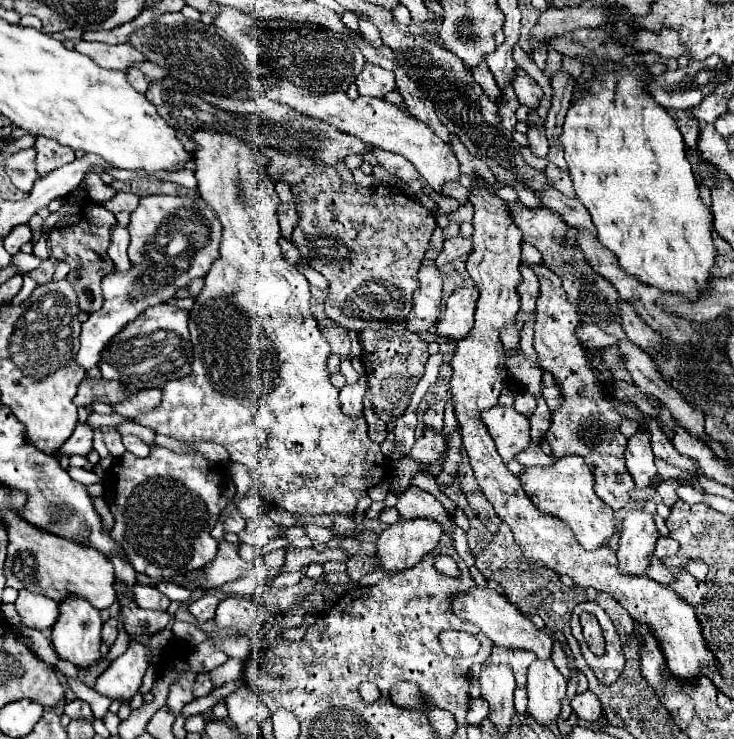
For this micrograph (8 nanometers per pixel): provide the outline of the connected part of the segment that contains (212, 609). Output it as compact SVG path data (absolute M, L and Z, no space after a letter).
M206 593L204 597L200 597L198 601L194 601L190 605L190 613L200 619L200 621L206 621L206 619L212 619L214 613L216 613L216 607L218 607L220 599L214 595L214 593Z

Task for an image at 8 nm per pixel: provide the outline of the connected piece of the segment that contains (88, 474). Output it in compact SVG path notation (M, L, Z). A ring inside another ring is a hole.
M69 467L68 474L74 481L80 481L82 485L90 485L90 483L100 481L100 477L96 477L96 474L83 468Z

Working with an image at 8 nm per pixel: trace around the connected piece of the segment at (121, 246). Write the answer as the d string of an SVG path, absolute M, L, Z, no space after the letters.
M114 225L110 231L110 245L108 245L108 255L114 261L114 265L118 269L128 269L130 267L130 259L126 255L128 249L128 231L122 225Z

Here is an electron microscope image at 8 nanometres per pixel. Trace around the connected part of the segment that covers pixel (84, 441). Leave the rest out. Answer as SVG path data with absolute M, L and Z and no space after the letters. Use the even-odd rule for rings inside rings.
M78 423L72 437L60 447L60 451L54 455L56 459L76 455L78 451L92 451L92 429L86 423Z

